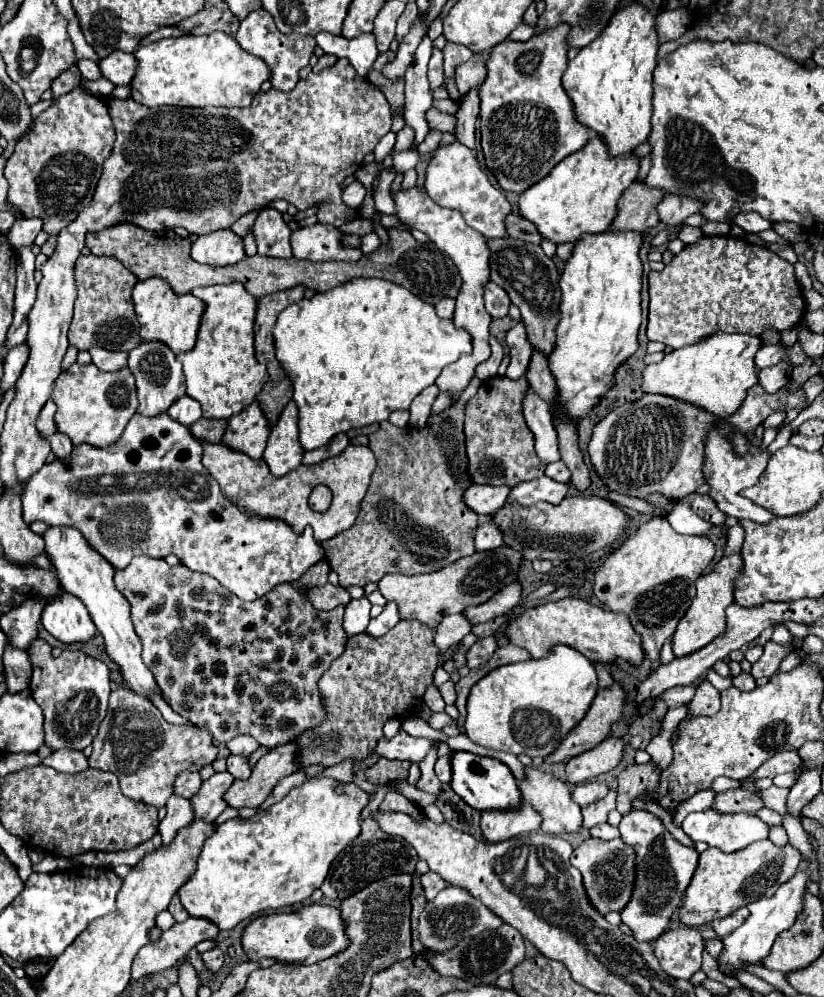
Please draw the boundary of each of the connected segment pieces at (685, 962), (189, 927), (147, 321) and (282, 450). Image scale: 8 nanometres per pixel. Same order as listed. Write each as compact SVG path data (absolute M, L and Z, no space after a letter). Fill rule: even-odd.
M679 927L661 935L661 939L653 943L653 949L667 975L673 979L691 979L691 975L701 969L705 945L697 929Z
M189 917L183 923L175 923L171 929L163 931L161 943L147 943L141 947L133 961L133 981L139 981L149 973L175 967L177 961L185 959L189 949L205 939L215 939L219 931L217 923L201 917Z
M153 277L153 279L139 281L135 285L135 289L133 289L133 303L135 303L137 319L141 323L141 337L145 341L163 341L175 353L193 349L193 345L197 343L201 317L203 317L205 307L207 307L201 299L197 299L191 293L177 295L169 287L169 283L165 283L165 279Z
M295 401L285 405L285 411L279 415L277 425L269 435L269 443L265 449L265 463L269 465L275 477L281 477L301 465L303 447L299 443L299 413Z

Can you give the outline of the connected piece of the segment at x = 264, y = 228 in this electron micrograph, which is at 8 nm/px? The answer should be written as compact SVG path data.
M265 207L257 221L255 221L255 241L257 241L257 253L267 255L267 257L281 257L281 259L291 259L291 229L283 221L281 213L273 207Z

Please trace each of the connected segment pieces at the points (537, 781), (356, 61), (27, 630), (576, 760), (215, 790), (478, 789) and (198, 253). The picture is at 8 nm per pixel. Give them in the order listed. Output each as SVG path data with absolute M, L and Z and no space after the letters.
M525 767L525 781L521 785L521 793L525 799L531 799L533 807L537 807L537 811L543 815L543 833L547 835L575 835L581 831L583 827L583 815L581 815L581 807L577 807L577 803L573 803L571 799L571 791L569 785L555 779L553 775L539 771L535 767Z
M319 33L319 35L315 35L315 41L325 53L333 53L337 57L347 57L361 77L367 77L371 73L373 63L379 57L377 41L375 41L373 33L363 33L353 39L345 39L341 35L333 35L333 33Z
M31 595L13 611L1 617L1 629L9 635L11 645L19 649L27 649L27 645L37 637L37 625L45 607L45 599L39 595Z
M607 737L601 745L567 761L567 783L577 785L597 779L615 769L623 759L625 741L621 737Z
M223 771L215 773L209 783L203 783L201 789L189 799L193 807L193 821L203 819L205 823L215 823L215 819L229 807L223 795L233 781L235 779L227 771Z
M453 751L451 753L451 769L453 769L453 791L471 807L477 807L479 811L491 811L491 809L513 809L519 805L521 793L515 785L515 777L511 769L493 757L481 757L469 751Z
M221 229L209 235L201 235L193 247L191 257L197 263L207 265L235 265L239 259L245 259L245 247L243 237L235 235L231 229Z

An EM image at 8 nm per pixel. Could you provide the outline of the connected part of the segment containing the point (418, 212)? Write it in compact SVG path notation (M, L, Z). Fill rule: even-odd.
M413 187L413 189L399 189L397 193L391 193L391 199L395 203L395 211L401 223L405 223L409 229L419 229L425 235L429 235L429 239L441 249L445 251L453 263L459 269L459 275L463 279L463 285L459 289L457 295L457 307L455 307L455 315L453 315L453 323L457 327L463 327L471 333L473 337L473 353L471 355L463 355L457 363L453 363L451 367L445 367L445 371L441 371L441 375L437 377L437 385L441 391L451 391L455 397L461 395L461 391L467 387L467 383L473 379L475 375L475 367L483 361L489 359L491 349L489 349L489 323L491 323L491 315L485 311L483 305L483 289L489 283L489 257L491 257L491 249L487 245L487 237L483 237L479 231L473 231L471 227L467 227L467 223L461 219L459 211L453 209L445 209L439 207L425 191L425 187Z

